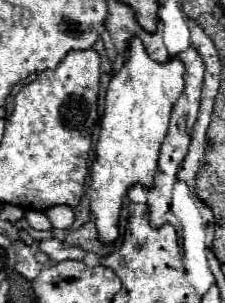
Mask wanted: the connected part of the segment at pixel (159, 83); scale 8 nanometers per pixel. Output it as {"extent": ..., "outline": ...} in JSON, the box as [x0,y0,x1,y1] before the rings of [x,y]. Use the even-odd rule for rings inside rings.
{"extent":[87,38,185,244],"outline":[[[133,38],[129,44],[127,64],[115,72],[109,82],[95,162],[91,164],[91,186],[87,192],[91,216],[97,226],[97,238],[105,244],[119,238],[119,212],[127,190],[135,184],[145,188],[153,186],[153,174],[161,142],[167,134],[169,114],[183,92],[183,72],[185,68],[181,60],[173,58],[159,64],[149,58],[141,40]]]}

